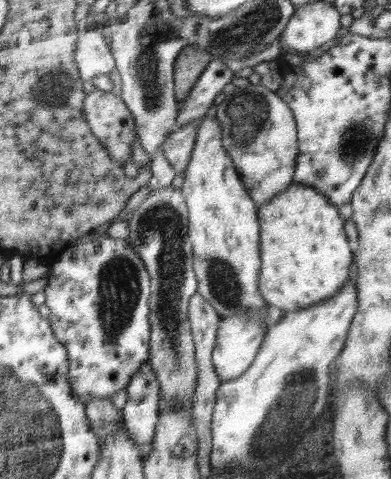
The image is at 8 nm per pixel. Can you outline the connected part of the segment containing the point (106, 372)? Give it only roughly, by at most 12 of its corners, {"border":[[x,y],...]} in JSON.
{"border":[[94,229],[50,259],[45,305],[78,400],[149,360],[150,275]]}

